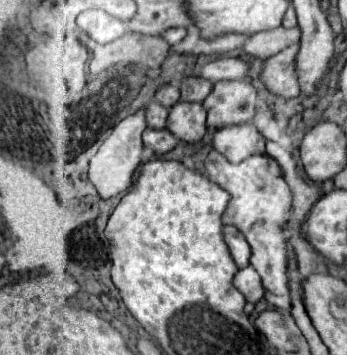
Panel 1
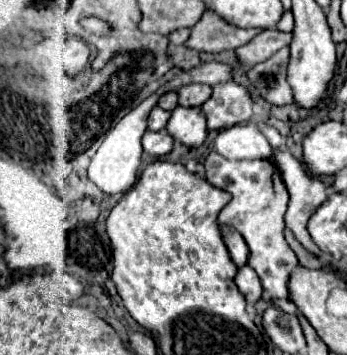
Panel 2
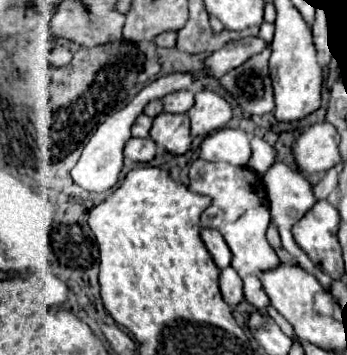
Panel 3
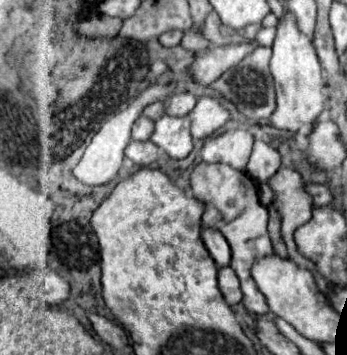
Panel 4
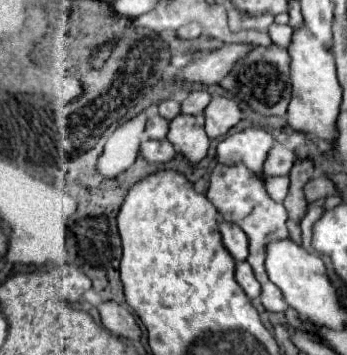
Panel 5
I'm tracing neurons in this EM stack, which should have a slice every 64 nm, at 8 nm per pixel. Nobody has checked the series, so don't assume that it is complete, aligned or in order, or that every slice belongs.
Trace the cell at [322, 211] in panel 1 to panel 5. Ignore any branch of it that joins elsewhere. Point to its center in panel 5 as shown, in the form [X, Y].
[342, 234]

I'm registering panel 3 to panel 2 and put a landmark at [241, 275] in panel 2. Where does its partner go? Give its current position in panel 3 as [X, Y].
[224, 278]

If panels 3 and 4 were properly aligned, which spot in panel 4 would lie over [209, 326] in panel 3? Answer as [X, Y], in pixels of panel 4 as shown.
[208, 327]

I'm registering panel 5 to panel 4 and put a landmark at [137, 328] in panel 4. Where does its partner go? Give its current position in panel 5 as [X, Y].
[155, 325]

